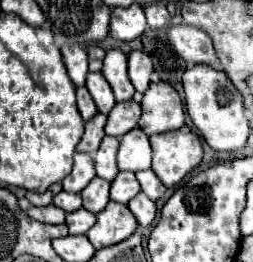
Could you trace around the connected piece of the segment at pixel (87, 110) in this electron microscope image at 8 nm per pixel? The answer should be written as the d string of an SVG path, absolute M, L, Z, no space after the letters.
M84 86L82 88L76 88L76 100L78 100L78 110L80 110L84 122L90 120L98 112L96 110L96 104L94 104L94 100L90 96L90 92Z

